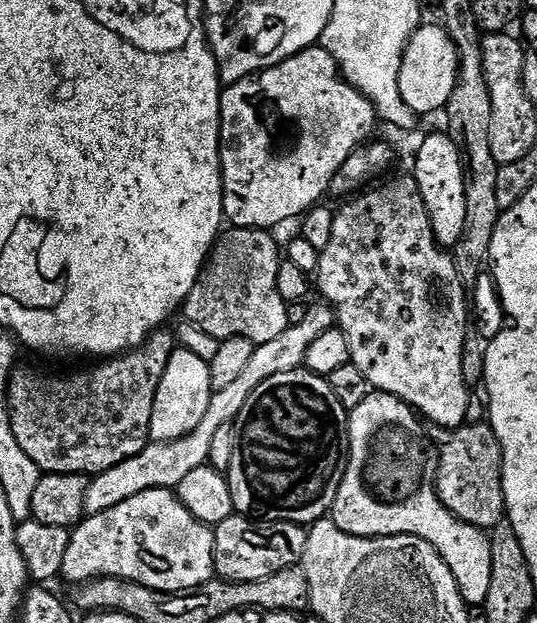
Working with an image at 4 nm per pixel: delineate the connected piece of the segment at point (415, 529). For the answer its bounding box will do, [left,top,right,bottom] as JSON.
[331,391,491,606]

